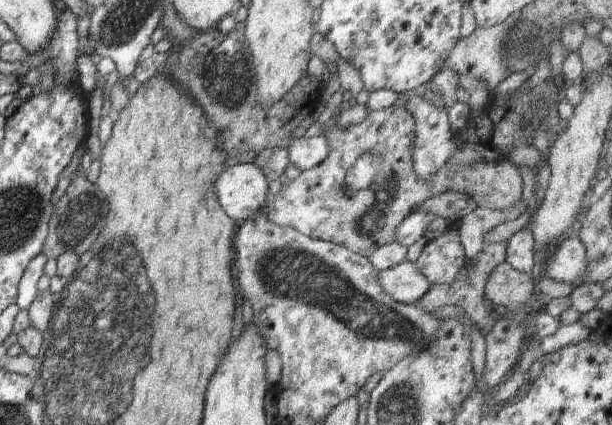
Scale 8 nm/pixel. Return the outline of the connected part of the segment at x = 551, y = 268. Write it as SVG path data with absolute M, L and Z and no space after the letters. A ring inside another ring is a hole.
M576 233L569 234L555 248L544 266L545 275L554 281L579 282L586 274L588 259L584 244Z

